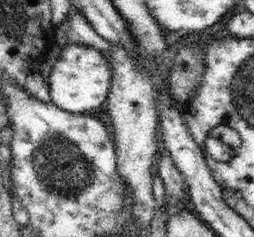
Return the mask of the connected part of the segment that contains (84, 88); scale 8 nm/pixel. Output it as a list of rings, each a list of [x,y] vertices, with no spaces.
[[[77,44],[64,46],[48,74],[48,88],[52,103],[64,111],[77,114],[101,106],[110,91],[111,71],[110,61],[99,51]]]

